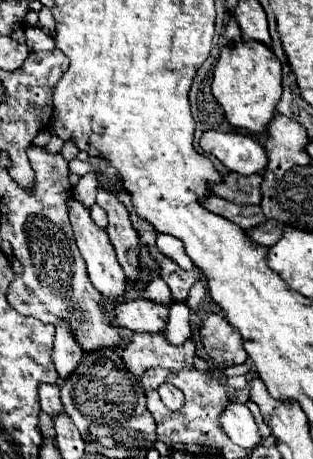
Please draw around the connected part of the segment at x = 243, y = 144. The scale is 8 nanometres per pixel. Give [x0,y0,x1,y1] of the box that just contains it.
[200,131,268,175]

